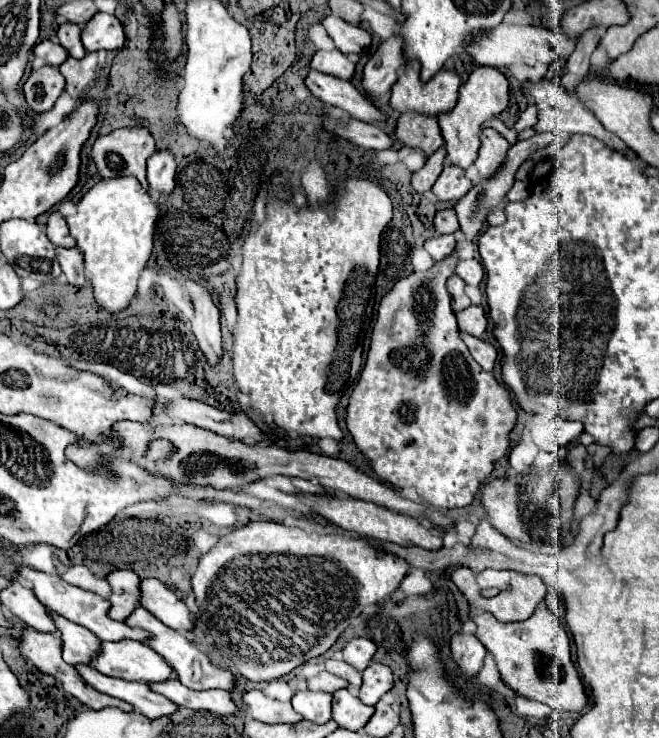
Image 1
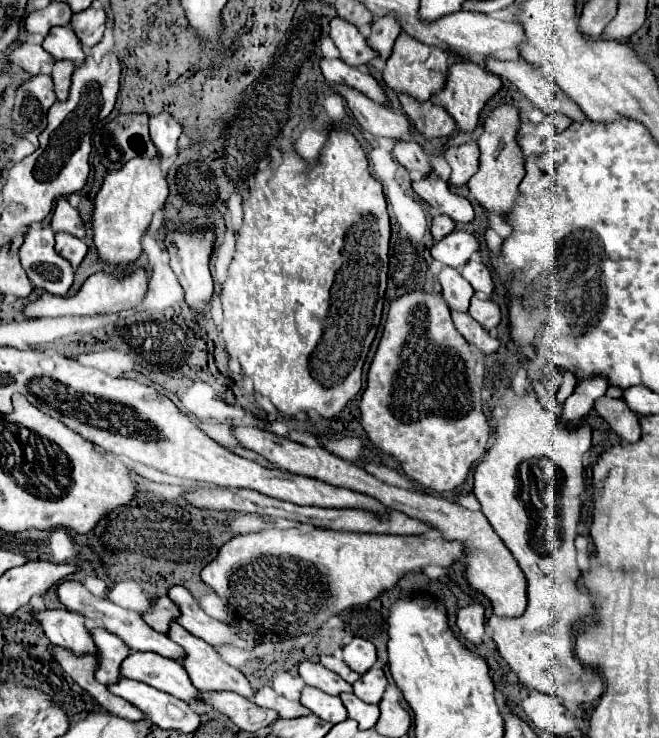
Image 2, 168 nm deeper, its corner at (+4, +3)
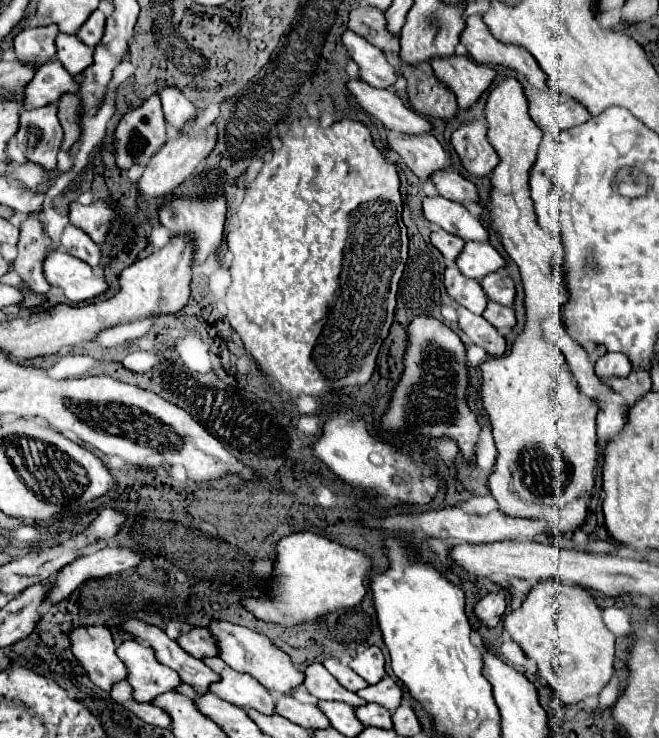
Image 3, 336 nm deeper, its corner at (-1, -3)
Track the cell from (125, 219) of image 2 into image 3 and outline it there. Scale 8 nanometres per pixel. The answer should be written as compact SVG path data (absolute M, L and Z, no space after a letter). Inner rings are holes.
M192 118L192 122L186 122L182 126L182 130L174 138L170 138L158 150L156 156L152 156L148 168L144 170L144 174L136 182L136 188L140 190L140 194L144 198L158 198L158 196L170 194L182 180L186 180L192 172L196 172L198 164L214 150L216 140L218 140L218 128L216 128L216 124L210 124L210 128L208 126L200 128L196 132L194 132L194 124L196 124L196 118Z

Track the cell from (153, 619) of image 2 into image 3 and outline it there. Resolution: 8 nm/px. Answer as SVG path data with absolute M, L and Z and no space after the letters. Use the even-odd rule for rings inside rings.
M192 628L190 632L180 634L178 644L188 654L192 654L194 658L200 658L200 660L202 658L210 658L210 656L218 656L216 640L212 638L210 630L206 630L206 628Z

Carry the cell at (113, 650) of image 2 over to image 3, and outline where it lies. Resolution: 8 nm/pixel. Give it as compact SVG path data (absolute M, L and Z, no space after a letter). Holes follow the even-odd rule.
M126 640L116 652L128 666L128 682L134 688L134 698L138 702L152 702L152 698L172 692L182 684L180 676L172 668L156 660L150 646L138 644L136 640Z

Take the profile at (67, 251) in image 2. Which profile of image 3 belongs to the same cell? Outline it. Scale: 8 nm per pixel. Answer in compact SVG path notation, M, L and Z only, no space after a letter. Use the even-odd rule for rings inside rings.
M68 224L62 232L62 250L76 256L76 258L86 262L86 264L96 268L100 264L100 256L102 256L102 248L100 244L94 244L92 238L88 238L88 234L84 234L84 230Z

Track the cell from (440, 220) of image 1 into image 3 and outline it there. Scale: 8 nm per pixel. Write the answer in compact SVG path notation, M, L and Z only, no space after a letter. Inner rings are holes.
M436 230L436 232L432 232L430 240L432 240L432 244L444 254L444 258L446 258L446 260L452 260L452 262L454 262L454 258L462 252L462 248L464 248L464 240L462 240L462 238L456 238L454 234L448 234L446 230Z

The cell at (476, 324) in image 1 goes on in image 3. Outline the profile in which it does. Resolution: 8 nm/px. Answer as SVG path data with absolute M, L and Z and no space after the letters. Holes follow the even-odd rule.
M488 302L488 308L484 310L482 314L488 322L492 322L500 334L506 334L514 328L516 324L516 314L514 314L514 308L508 308L508 306L500 306L496 302Z

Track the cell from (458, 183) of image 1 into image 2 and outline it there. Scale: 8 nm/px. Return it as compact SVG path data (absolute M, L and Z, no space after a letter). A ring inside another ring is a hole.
M475 142L471 144L461 144L455 148L449 148L445 152L445 160L451 166L451 176L449 184L451 186L463 186L469 182L469 178L477 172L479 168L479 148Z

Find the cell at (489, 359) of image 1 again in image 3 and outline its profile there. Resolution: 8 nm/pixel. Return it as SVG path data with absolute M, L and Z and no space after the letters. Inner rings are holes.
M458 308L458 324L462 332L478 346L482 346L490 356L502 356L506 352L504 336L482 316L472 314L468 308Z

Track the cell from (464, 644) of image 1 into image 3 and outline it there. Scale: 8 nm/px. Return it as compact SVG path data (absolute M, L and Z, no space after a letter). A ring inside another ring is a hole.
M492 592L492 594L486 594L486 596L476 604L474 614L476 614L486 626L494 628L494 626L500 622L504 610L506 610L506 598L504 598L504 594L502 594L502 592Z

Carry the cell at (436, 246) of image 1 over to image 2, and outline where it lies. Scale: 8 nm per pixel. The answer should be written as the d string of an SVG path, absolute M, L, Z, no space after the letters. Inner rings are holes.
M453 230L451 234L447 234L447 238L435 242L429 250L431 250L431 256L443 262L445 266L461 268L471 258L471 254L479 250L479 242L475 236L467 232Z

